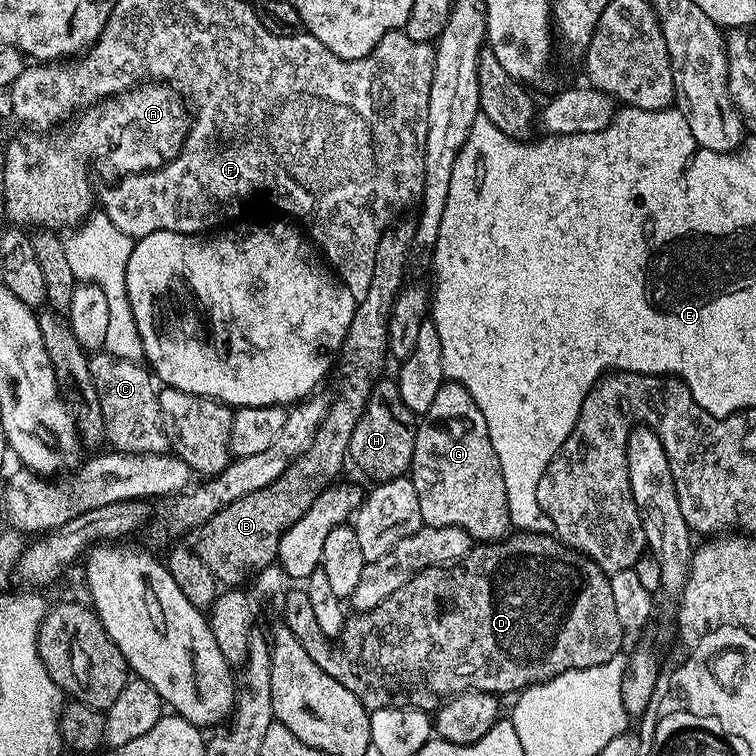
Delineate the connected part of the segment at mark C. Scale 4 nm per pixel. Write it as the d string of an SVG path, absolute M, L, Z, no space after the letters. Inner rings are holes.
M103 350L89 355L88 365L98 390L107 443L118 452L167 453L170 445L160 422L160 393L151 371L143 363L114 358Z

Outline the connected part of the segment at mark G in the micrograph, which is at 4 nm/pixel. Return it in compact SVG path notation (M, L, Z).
M444 383L430 410L423 413L416 425L410 478L418 494L418 510L422 510L427 527L461 528L476 542L502 540L509 535L502 466L498 466L498 454L494 454L486 418L482 418L482 410L478 410L466 386Z

